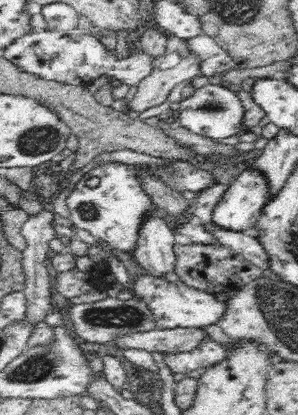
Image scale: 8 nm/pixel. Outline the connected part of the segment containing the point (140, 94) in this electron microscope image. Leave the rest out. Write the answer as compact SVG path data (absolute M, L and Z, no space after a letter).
M167 34L167 47L162 56L155 58L154 69L152 73L142 79L138 84L138 88L134 89L129 96L129 104L126 106L124 113L132 112L142 113L152 107L156 107L165 103L170 91L182 83L182 81L193 80L195 77L201 76L202 58L198 54L194 54L188 46L188 41L176 37L174 34Z

